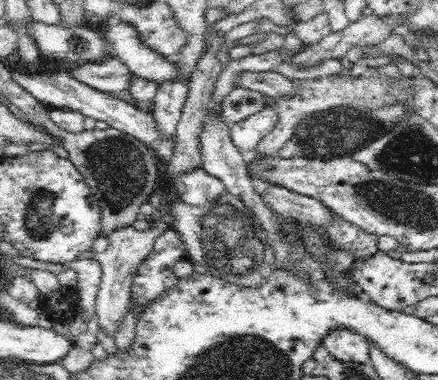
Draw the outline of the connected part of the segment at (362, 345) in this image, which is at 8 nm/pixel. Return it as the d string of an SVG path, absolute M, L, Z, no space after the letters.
M334 327L321 342L330 355L341 362L366 364L369 362L369 340L350 329Z

